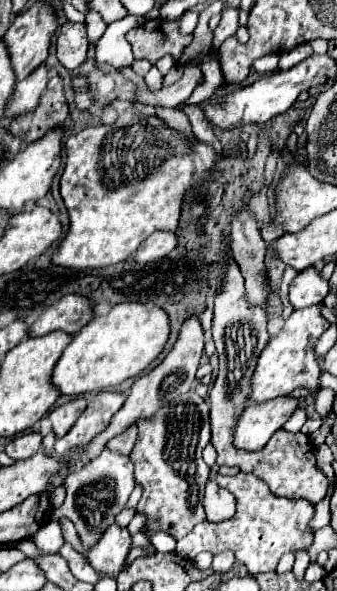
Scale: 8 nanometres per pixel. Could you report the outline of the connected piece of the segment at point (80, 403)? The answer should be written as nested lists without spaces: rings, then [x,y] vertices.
[[[84,397],[72,399],[72,401],[56,407],[56,409],[48,415],[50,421],[52,421],[52,427],[54,427],[56,437],[66,435],[66,431],[70,431],[70,427],[76,423],[76,419],[82,415],[84,409],[86,409],[86,399],[84,399]]]

